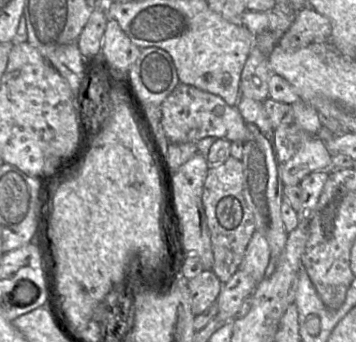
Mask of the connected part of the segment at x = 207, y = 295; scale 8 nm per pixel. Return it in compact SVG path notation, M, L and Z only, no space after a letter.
M203 270L198 276L187 281L191 294L191 309L195 316L216 301L222 285L212 270Z

